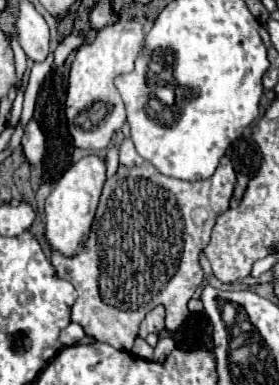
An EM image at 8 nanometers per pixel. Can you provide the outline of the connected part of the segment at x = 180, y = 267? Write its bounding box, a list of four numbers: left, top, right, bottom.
[51,157,237,351]

